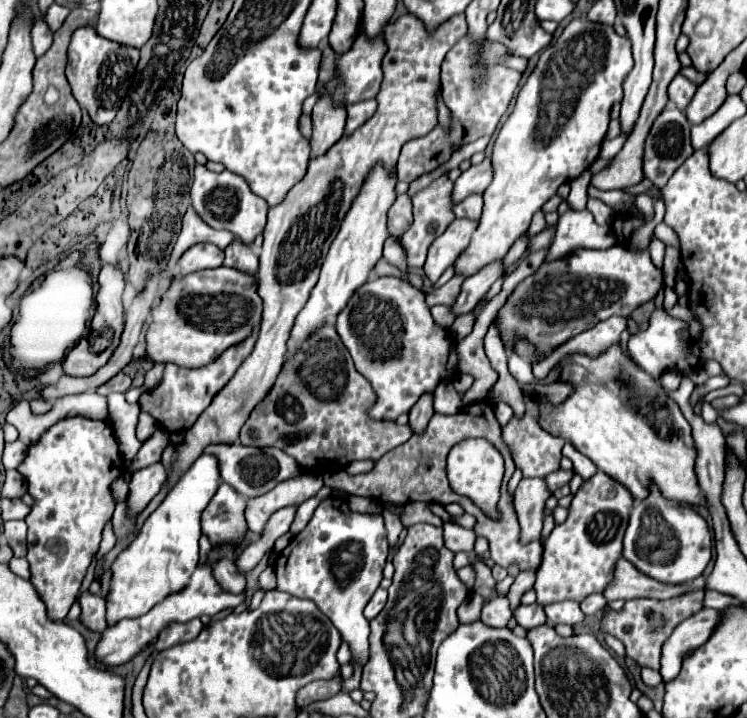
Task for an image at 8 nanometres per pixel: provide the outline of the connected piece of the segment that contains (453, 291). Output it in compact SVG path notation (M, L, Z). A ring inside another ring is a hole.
M453 276L451 278L451 284L445 284L445 286L439 286L435 288L431 294L425 296L425 301L429 307L435 306L435 304L445 304L445 306L453 306L459 292L461 292L461 284L465 282L465 276Z

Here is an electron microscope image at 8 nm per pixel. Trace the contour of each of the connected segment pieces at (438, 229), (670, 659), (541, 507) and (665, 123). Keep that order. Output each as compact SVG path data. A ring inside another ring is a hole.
M443 172L437 180L433 180L427 188L419 190L413 196L413 216L415 216L415 222L401 238L403 246L407 248L407 264L409 264L409 268L421 268L425 264L427 250L429 250L431 242L445 232L445 228L451 224L451 220L455 220L451 194L453 194L453 182L449 180L447 172Z
M703 608L689 620L683 620L673 630L673 634L663 644L663 650L661 650L661 668L659 670L661 670L663 682L673 680L679 674L683 656L687 652L699 648L707 640L707 636L711 636L711 628L715 628L715 624L719 622L719 616L721 616L721 612Z
M523 478L515 490L515 510L521 524L521 540L539 540L543 518L545 518L545 502L551 496L543 478Z
M665 108L661 112L661 116L657 116L655 126L651 128L649 136L647 136L647 144L645 144L645 178L653 184L653 188L661 190L667 180L673 176L673 172L693 154L693 146L691 146L691 138L689 138L689 122L685 112L673 108Z

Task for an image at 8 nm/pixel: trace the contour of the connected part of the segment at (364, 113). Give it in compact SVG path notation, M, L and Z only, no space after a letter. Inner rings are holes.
M365 100L365 102L359 102L359 104L351 104L347 108L347 128L345 128L345 134L351 134L355 128L359 128L359 124L369 120L375 114L375 108L377 108L375 100Z

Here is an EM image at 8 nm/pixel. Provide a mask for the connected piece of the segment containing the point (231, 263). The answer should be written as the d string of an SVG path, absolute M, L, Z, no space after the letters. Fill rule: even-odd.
M235 238L235 244L229 244L225 248L225 262L223 264L229 266L229 268L235 268L239 272L255 276L259 260L257 260L257 256L251 252L251 248L247 244L243 244L239 238Z

